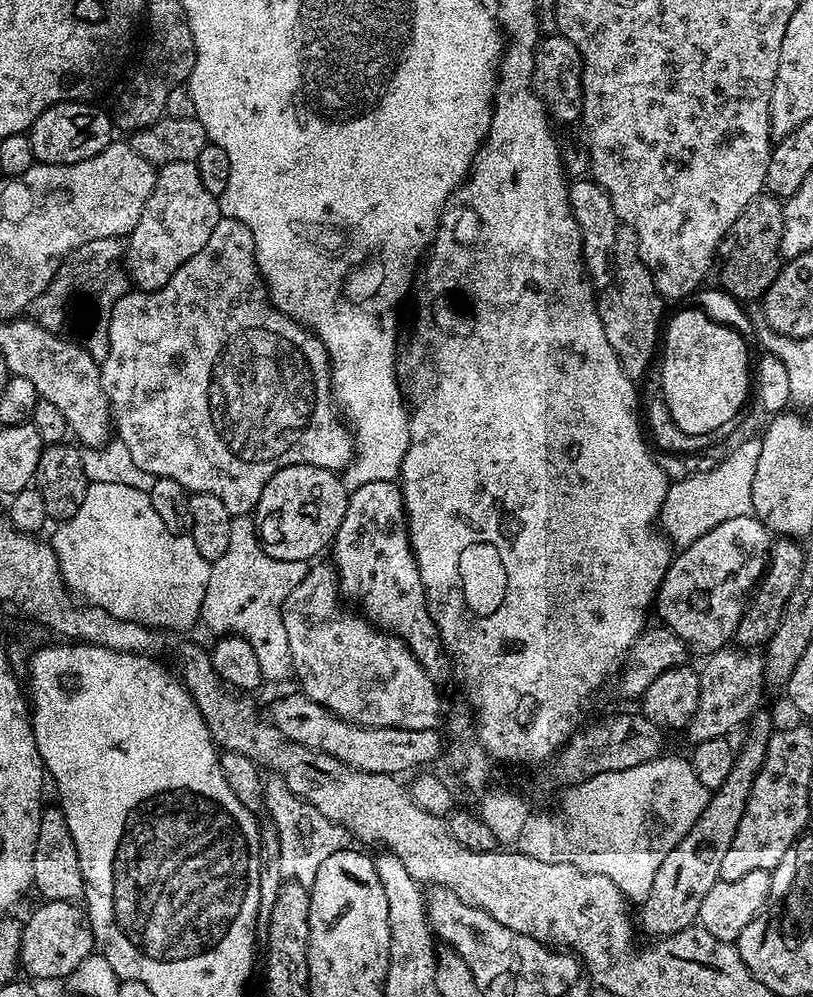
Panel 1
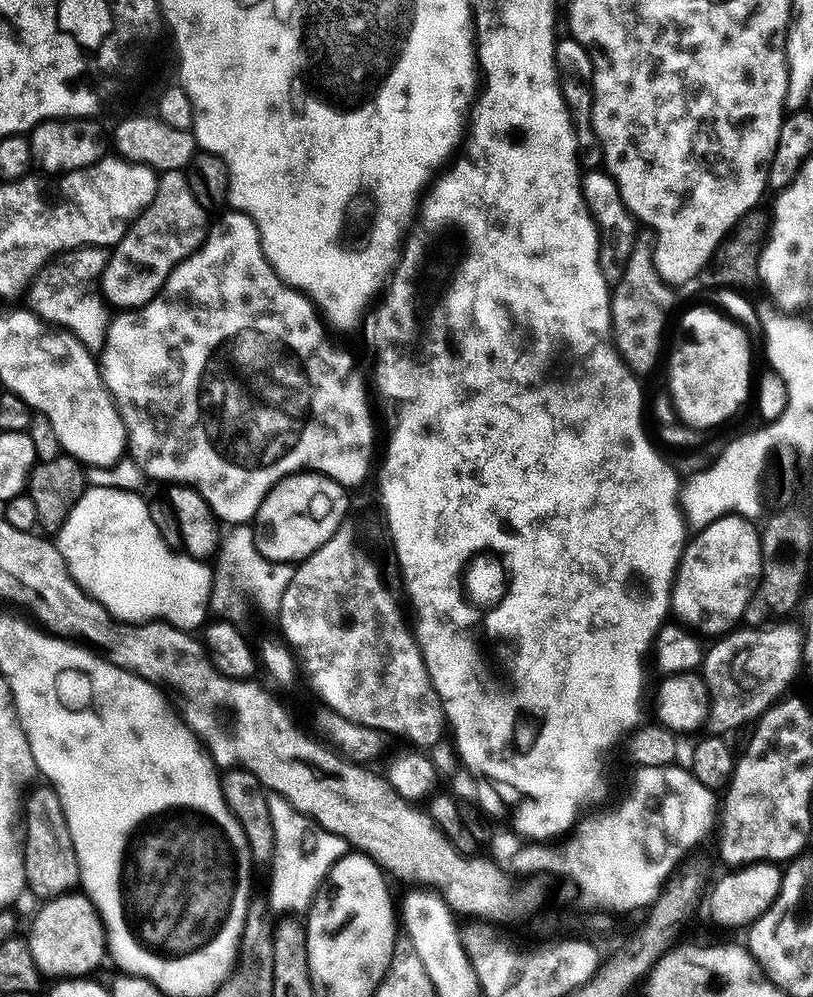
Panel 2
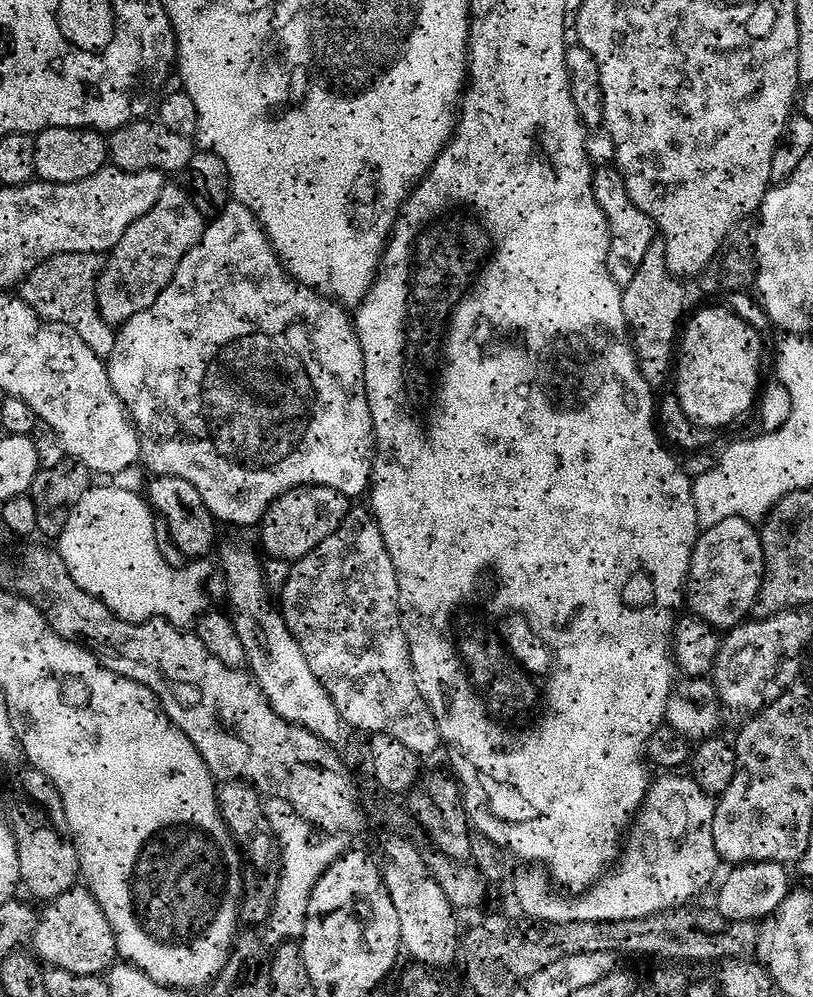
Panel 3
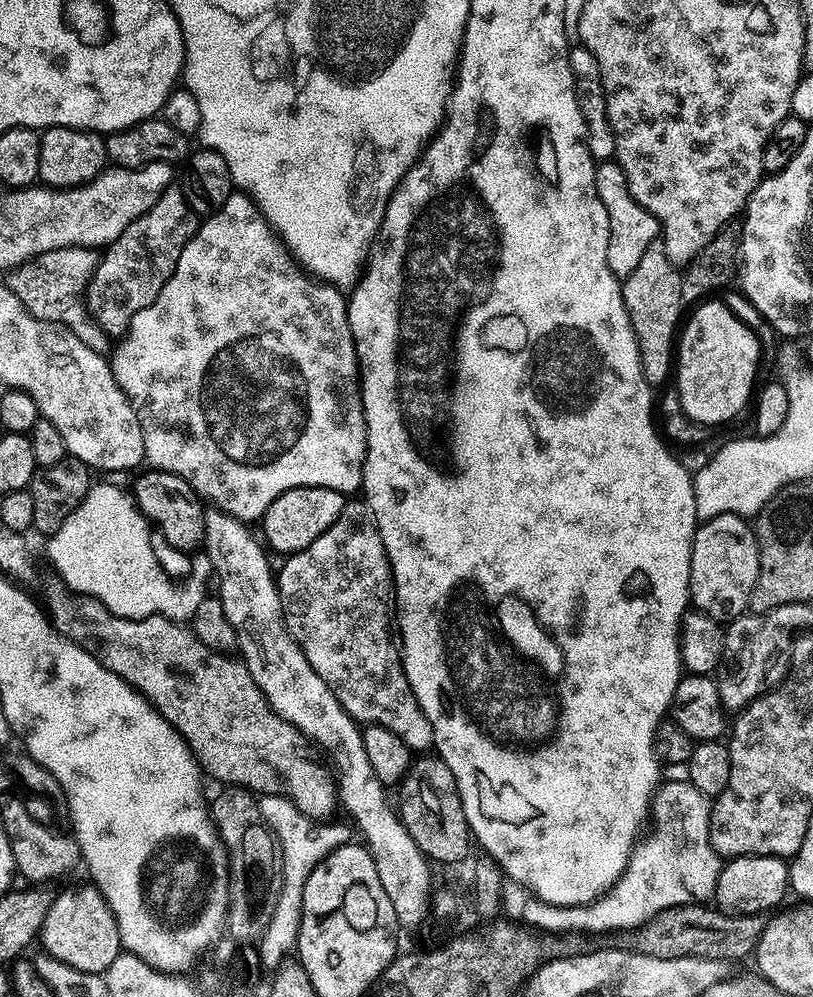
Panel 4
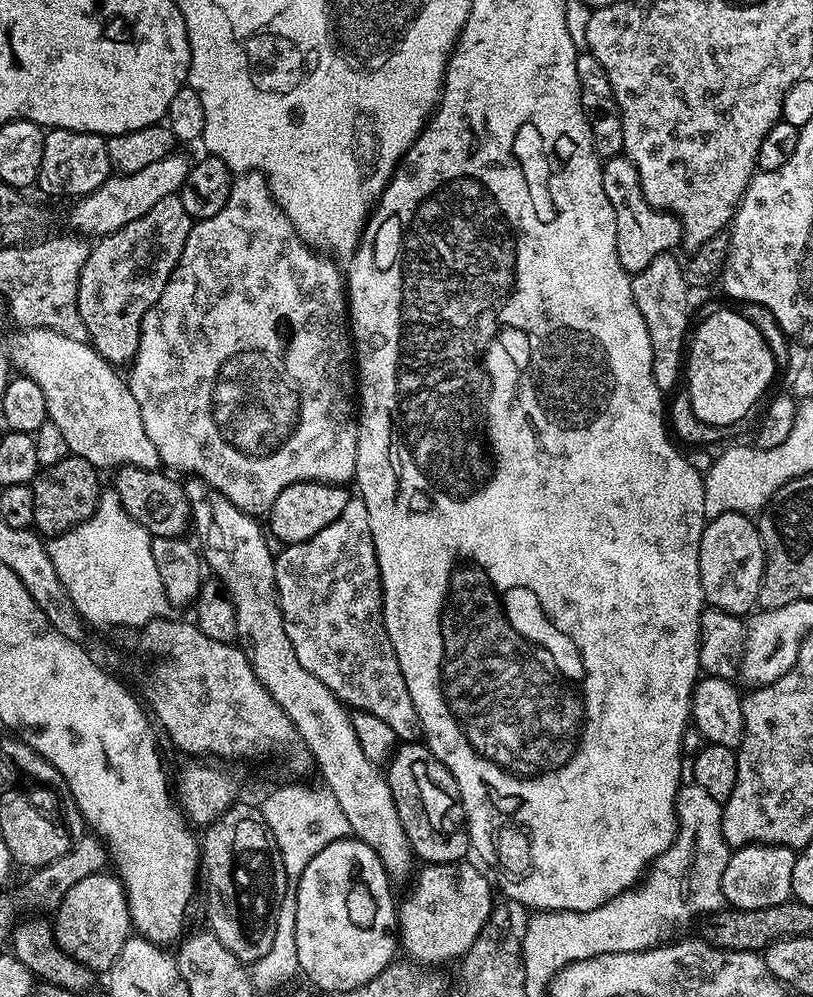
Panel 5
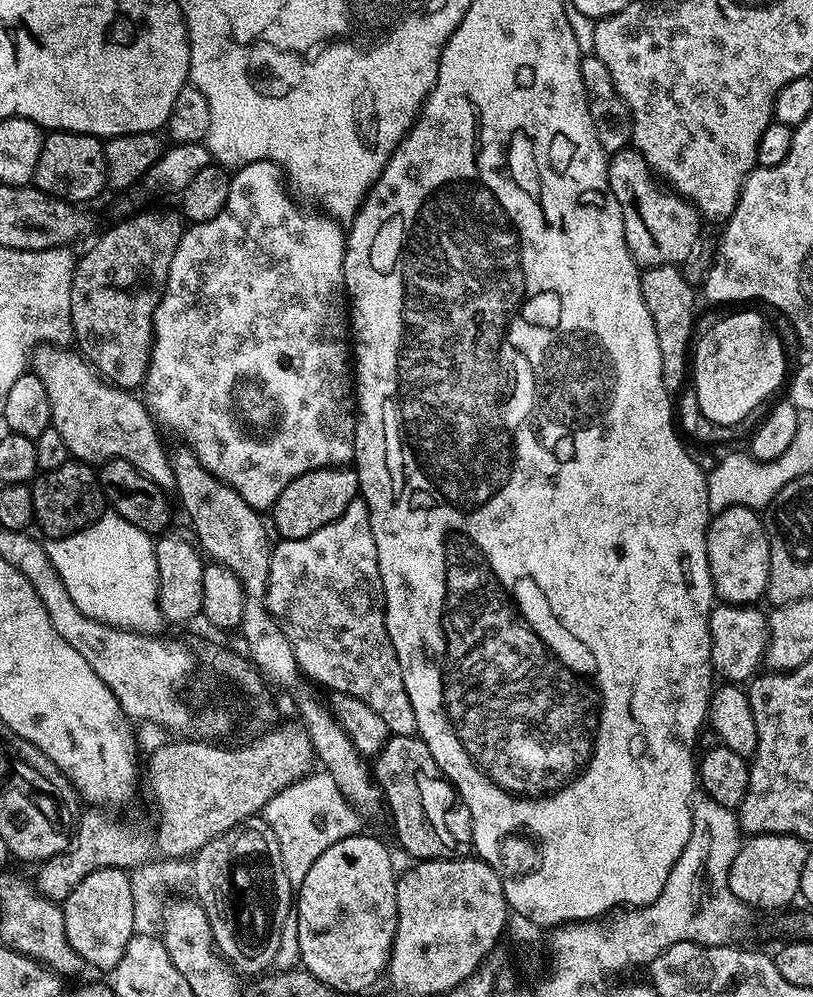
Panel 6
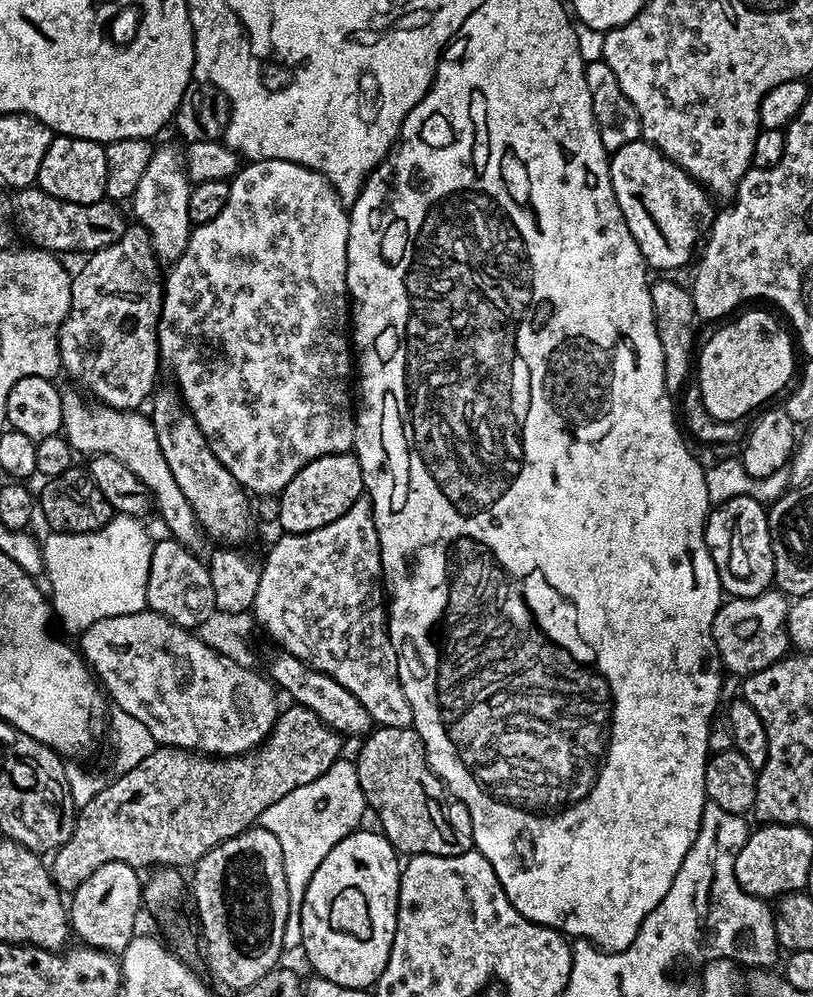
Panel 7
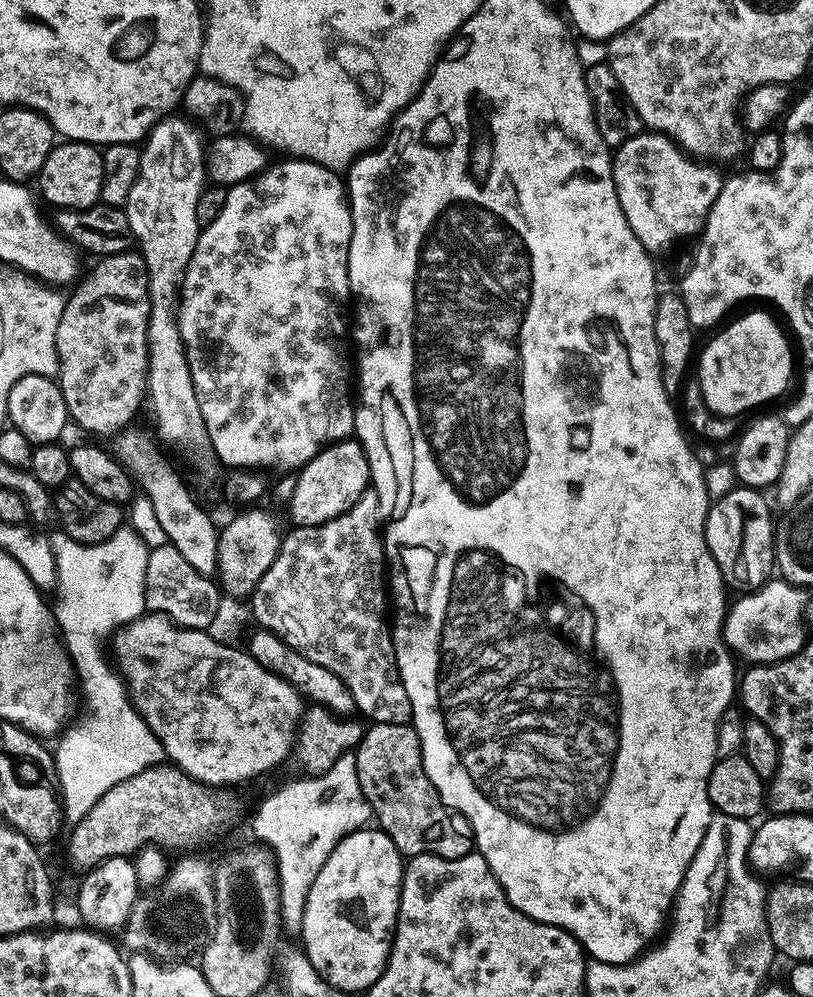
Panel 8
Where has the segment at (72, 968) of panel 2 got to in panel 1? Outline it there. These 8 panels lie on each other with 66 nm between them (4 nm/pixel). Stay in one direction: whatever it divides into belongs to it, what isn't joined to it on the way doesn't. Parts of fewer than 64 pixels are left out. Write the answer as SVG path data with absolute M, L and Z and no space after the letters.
M49 900L41 903L41 908L29 918L28 924L23 925L24 944L20 947L20 968L28 971L36 980L60 980L63 976L71 977L76 967L94 952L94 937L88 926L88 917L83 911L79 912L76 904L66 902L54 902Z

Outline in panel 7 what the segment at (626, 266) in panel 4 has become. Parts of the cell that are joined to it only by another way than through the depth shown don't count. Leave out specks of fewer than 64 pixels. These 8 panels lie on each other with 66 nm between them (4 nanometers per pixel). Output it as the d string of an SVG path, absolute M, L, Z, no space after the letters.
M643 138L626 142L622 150L611 153L608 183L614 190L624 227L630 230L632 243L638 246L640 259L649 269L680 268L691 258L692 251L694 256L702 229L711 228L714 219L714 200L703 184L686 175L677 164Z

